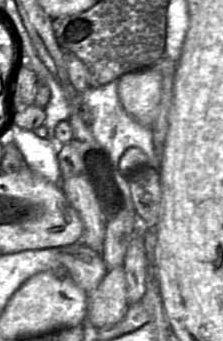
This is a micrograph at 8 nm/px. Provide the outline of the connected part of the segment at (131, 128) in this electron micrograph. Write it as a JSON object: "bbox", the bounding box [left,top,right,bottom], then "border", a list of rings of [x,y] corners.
{"bbox":[81,81,159,170],"border":[[[118,81],[87,89],[81,93],[81,101],[89,105],[92,110],[94,120],[90,125],[91,132],[107,152],[113,168],[119,169],[120,159],[127,149],[137,147],[148,157],[148,165],[146,166],[159,170],[151,127],[140,124],[124,110],[118,96]]]}

